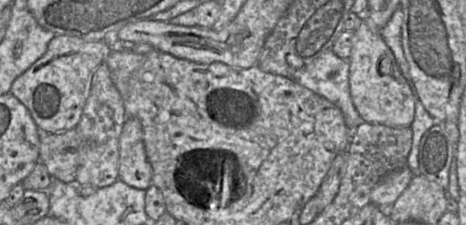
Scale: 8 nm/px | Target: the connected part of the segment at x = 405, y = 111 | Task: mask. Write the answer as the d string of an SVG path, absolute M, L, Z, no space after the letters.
M364 19L354 32L348 61L352 101L363 120L392 127L410 127L415 115L415 97L393 52L370 20Z

